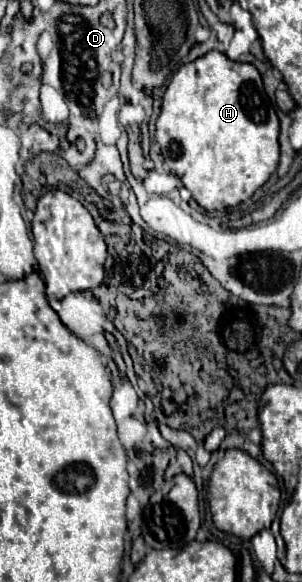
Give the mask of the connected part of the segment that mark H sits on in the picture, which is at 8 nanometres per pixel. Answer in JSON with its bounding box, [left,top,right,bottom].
[156,50,278,212]

